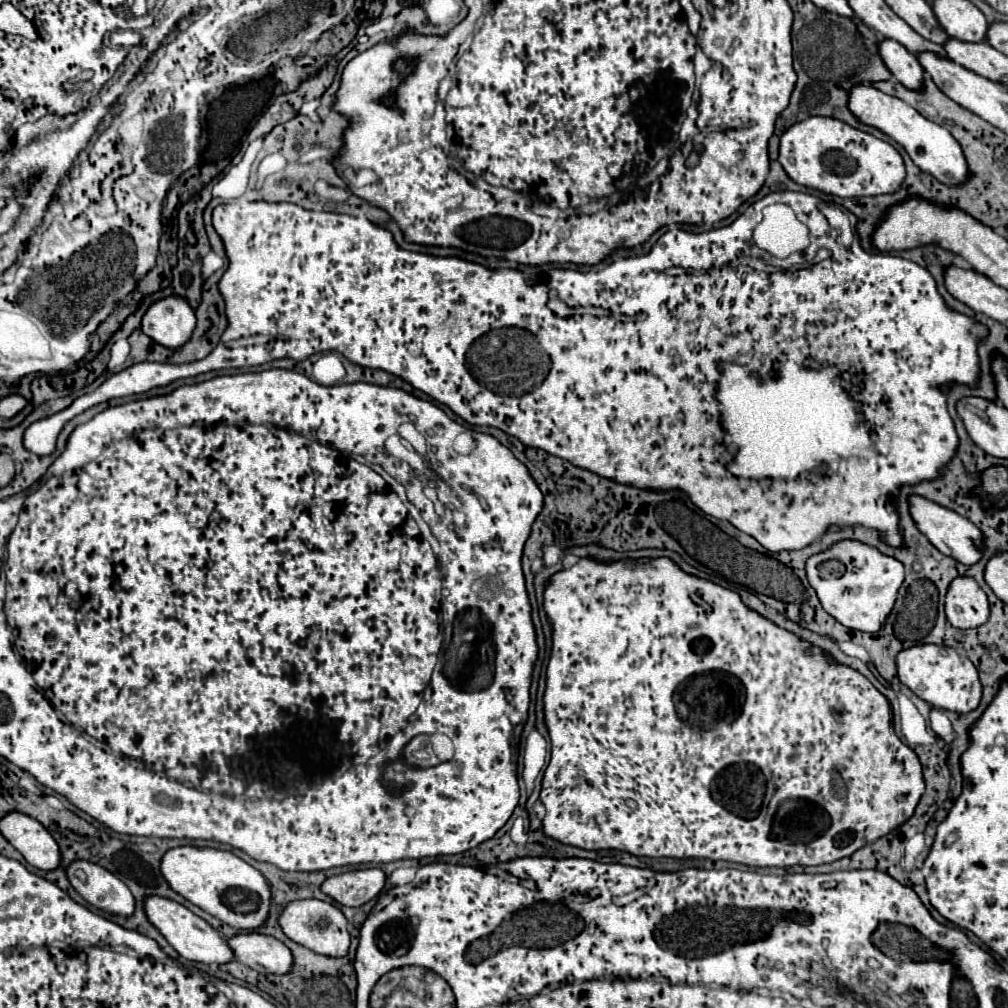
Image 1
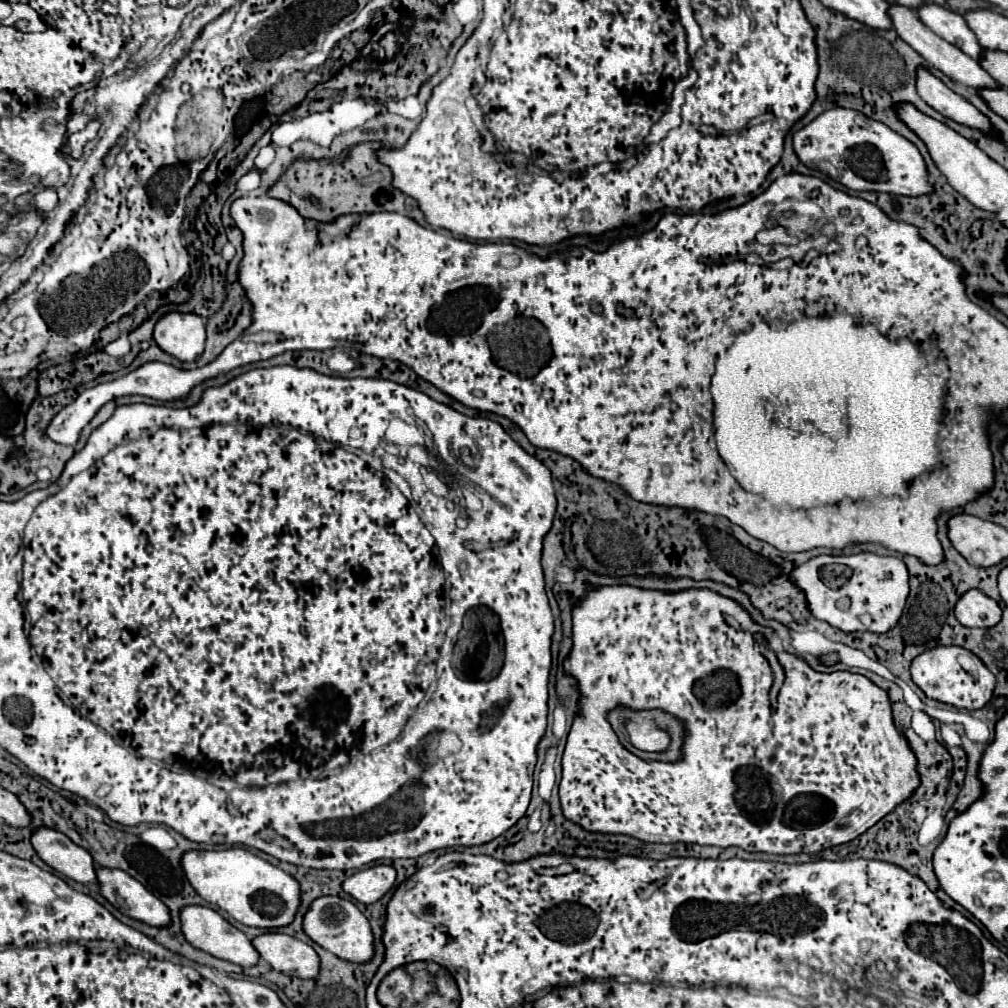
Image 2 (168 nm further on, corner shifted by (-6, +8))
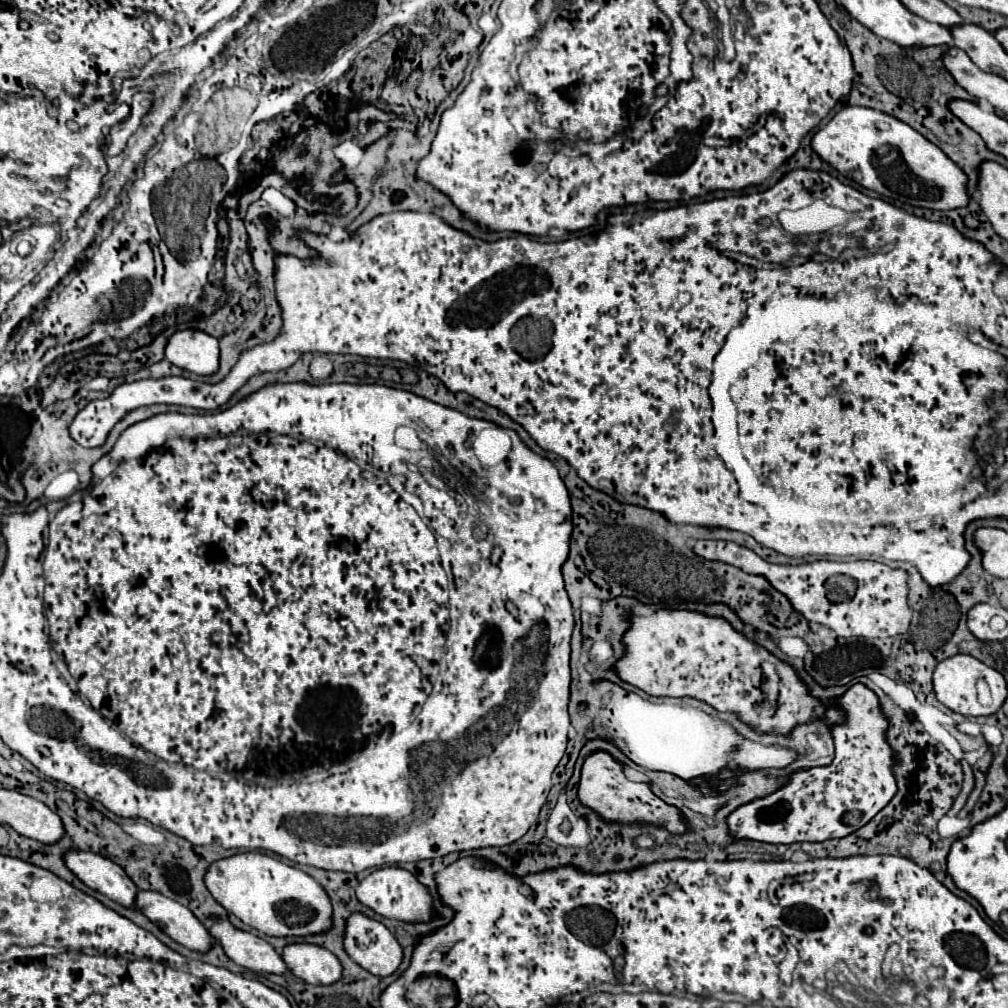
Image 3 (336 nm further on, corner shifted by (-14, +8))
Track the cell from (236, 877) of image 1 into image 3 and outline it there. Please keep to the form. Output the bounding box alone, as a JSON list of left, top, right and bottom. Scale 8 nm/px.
[205,851,333,937]

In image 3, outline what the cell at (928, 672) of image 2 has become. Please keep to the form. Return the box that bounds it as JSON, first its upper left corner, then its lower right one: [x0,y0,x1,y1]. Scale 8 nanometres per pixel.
[933,655,1007,717]

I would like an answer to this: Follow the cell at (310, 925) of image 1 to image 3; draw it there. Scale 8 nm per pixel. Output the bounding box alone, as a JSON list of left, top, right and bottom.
[343,913,403,977]

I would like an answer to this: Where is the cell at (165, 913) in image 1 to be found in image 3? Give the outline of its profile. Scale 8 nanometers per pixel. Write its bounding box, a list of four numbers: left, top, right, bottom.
[209,919,287,975]

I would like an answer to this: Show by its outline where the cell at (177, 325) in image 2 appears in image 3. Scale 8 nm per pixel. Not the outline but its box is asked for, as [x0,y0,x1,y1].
[165,331,219,376]

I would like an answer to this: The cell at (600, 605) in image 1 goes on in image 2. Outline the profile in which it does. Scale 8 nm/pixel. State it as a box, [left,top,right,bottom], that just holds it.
[559,585,919,855]

